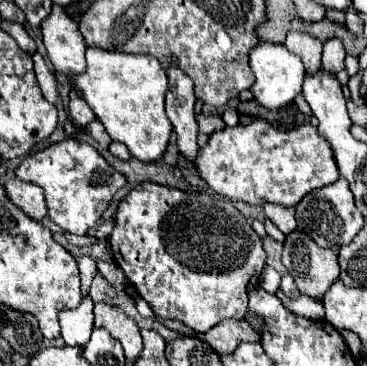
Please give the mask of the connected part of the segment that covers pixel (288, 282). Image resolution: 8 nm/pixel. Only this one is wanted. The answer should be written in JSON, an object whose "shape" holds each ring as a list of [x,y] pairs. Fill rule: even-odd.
{"shape":[[[285,274],[283,278],[281,278],[281,290],[283,290],[283,294],[285,296],[289,296],[289,298],[299,298],[301,295],[299,290],[297,290],[297,286],[295,286],[295,282],[293,282],[293,278],[289,276],[289,274]]]}

